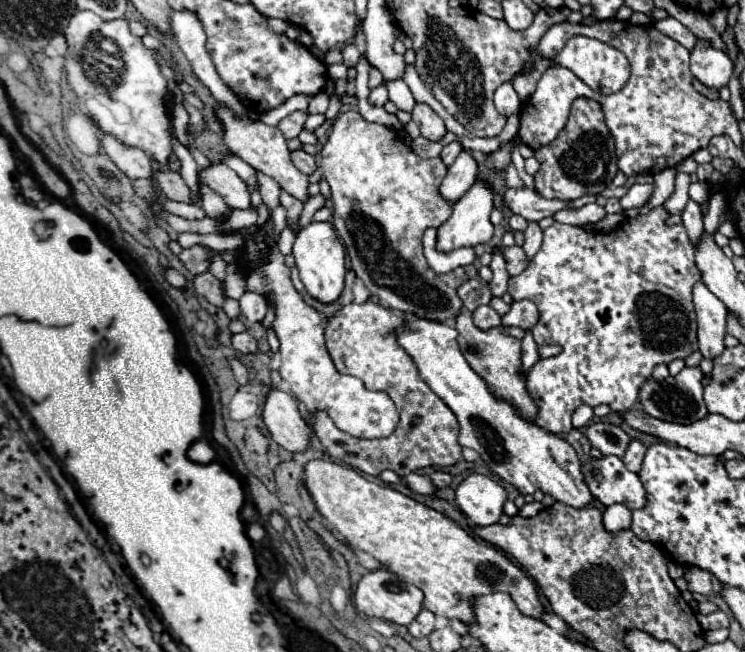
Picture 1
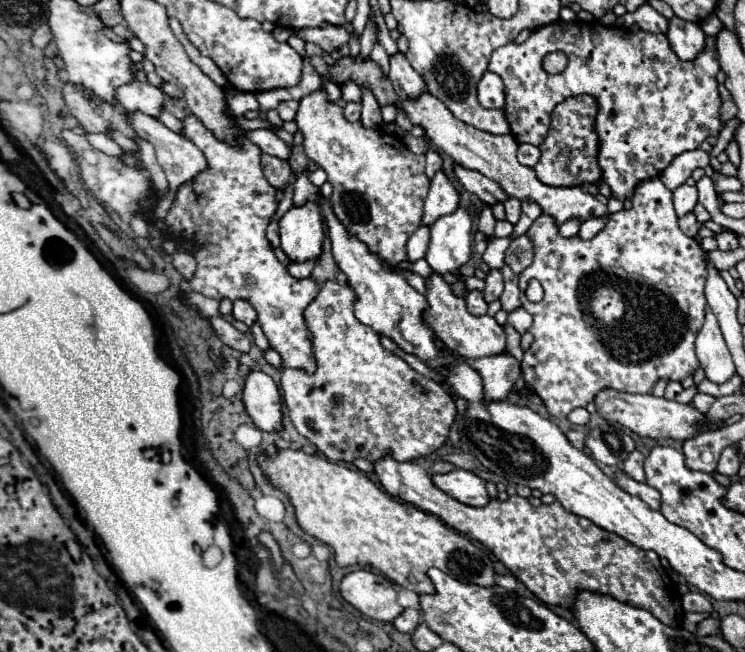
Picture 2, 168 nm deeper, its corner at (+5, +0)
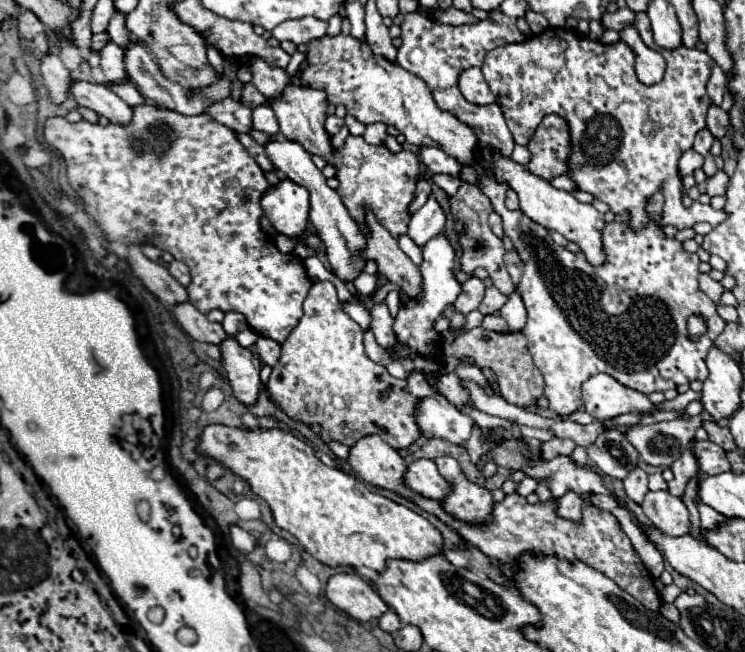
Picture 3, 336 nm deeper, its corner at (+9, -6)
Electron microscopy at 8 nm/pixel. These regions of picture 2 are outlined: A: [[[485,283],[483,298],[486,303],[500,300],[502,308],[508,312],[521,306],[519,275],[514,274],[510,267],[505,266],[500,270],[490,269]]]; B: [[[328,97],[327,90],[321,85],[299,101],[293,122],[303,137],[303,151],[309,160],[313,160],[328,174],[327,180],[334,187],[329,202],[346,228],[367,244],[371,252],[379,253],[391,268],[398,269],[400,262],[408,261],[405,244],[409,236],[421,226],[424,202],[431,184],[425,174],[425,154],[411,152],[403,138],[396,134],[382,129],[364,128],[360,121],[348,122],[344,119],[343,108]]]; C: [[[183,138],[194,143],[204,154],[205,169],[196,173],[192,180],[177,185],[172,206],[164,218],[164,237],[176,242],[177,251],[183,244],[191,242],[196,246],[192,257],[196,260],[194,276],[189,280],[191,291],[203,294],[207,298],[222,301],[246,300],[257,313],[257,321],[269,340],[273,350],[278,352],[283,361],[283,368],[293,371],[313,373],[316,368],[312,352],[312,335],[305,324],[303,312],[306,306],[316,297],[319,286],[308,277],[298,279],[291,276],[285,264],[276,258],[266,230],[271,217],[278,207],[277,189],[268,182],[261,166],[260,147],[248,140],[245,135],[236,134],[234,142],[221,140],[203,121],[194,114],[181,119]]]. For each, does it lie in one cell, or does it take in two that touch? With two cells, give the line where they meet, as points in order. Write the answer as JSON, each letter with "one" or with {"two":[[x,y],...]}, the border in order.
{"A":{"two":[[500,270],[504,287],[499,299]]},"B":"one","C":"one"}

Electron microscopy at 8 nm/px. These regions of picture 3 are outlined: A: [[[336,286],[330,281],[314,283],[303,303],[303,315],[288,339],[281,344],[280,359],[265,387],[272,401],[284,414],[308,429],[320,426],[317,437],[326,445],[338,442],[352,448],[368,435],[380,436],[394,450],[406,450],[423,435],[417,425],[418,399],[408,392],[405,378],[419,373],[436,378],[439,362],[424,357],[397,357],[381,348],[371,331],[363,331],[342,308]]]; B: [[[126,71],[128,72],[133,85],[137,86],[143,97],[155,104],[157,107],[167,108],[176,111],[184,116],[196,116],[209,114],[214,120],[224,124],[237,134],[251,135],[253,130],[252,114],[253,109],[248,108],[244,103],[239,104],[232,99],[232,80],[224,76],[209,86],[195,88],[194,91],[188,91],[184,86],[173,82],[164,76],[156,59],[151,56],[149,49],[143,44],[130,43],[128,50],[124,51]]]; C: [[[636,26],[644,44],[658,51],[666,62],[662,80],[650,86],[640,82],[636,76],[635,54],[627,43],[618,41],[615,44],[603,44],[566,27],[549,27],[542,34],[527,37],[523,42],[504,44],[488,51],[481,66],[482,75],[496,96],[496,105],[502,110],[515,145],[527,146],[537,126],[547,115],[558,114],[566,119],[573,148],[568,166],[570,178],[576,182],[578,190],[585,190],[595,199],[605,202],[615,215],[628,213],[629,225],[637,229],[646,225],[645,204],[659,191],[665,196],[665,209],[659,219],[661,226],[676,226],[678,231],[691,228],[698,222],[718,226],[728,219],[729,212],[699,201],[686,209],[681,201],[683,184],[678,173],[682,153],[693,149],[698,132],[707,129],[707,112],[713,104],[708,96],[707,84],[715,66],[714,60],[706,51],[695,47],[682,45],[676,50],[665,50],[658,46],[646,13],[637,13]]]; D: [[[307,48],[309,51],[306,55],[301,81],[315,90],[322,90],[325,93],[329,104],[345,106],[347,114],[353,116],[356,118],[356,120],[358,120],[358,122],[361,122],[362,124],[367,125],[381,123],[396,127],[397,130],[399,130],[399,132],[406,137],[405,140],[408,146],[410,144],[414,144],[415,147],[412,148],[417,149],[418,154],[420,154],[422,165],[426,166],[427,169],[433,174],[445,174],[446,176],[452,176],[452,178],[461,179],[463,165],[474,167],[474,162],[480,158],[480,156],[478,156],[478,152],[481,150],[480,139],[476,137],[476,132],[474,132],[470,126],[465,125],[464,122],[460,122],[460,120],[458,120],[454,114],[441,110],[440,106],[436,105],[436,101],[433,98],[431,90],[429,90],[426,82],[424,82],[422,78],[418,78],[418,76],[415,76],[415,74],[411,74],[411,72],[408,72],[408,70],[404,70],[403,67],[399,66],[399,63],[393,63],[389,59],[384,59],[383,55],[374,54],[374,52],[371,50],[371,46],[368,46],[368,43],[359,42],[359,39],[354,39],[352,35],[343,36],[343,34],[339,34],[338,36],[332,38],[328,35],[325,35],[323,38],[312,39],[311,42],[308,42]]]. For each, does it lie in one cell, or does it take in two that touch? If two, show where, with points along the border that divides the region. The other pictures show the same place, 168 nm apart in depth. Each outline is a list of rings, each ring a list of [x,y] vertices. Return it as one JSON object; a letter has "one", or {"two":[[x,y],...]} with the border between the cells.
{"A":{"two":[[365,331],[363,333],[365,353],[392,375],[404,379]]},"B":{"two":[[231,97],[214,103],[207,110],[207,113]]},"C":"one","D":{"two":[[416,148],[423,145],[437,147],[463,164]]}}

